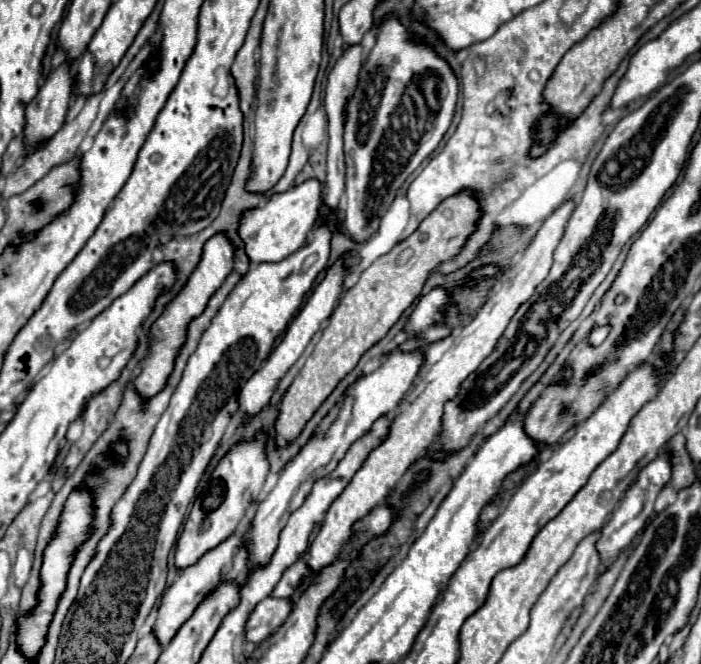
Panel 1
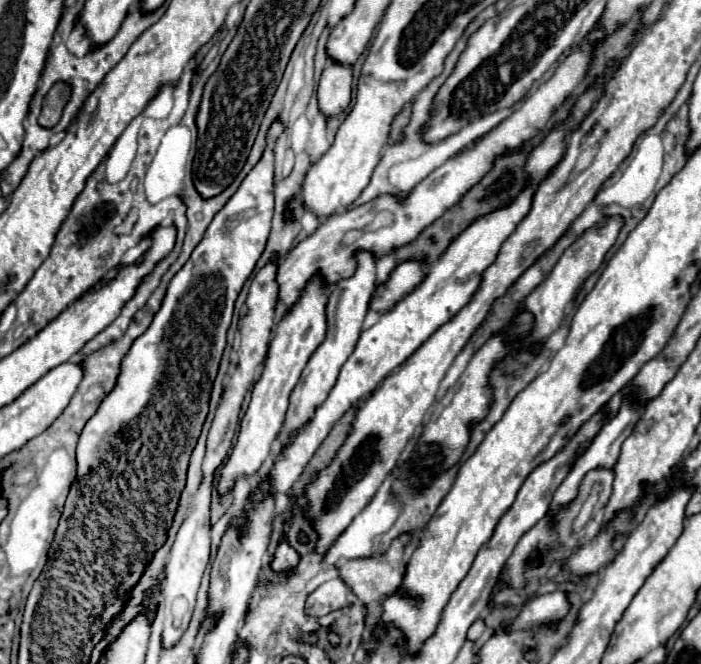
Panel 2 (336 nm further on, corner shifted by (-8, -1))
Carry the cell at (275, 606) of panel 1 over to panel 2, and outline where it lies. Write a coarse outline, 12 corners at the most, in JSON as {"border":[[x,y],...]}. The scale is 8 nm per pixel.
{"border":[[341,579],[327,581],[309,595],[305,613],[321,617],[349,607]]}

